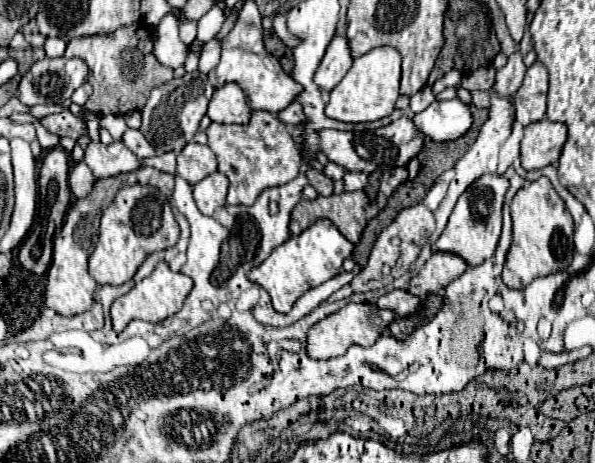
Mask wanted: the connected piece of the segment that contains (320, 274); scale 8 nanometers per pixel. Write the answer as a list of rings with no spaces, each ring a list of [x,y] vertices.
[[[318,220],[300,236],[290,236],[260,266],[248,272],[248,280],[260,284],[272,298],[276,312],[288,314],[294,302],[310,288],[334,278],[342,270],[342,262],[352,254],[354,244],[348,242],[330,220]]]

